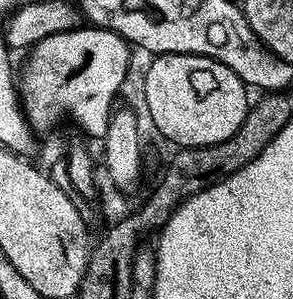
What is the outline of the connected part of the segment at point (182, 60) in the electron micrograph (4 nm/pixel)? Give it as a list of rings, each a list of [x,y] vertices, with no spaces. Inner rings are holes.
[[[159,55],[152,60],[149,72],[143,75],[145,90],[143,102],[149,110],[149,119],[157,126],[157,131],[165,139],[170,139],[177,147],[206,147],[221,143],[243,125],[245,114],[251,106],[250,92],[245,83],[227,65],[202,55]]]

